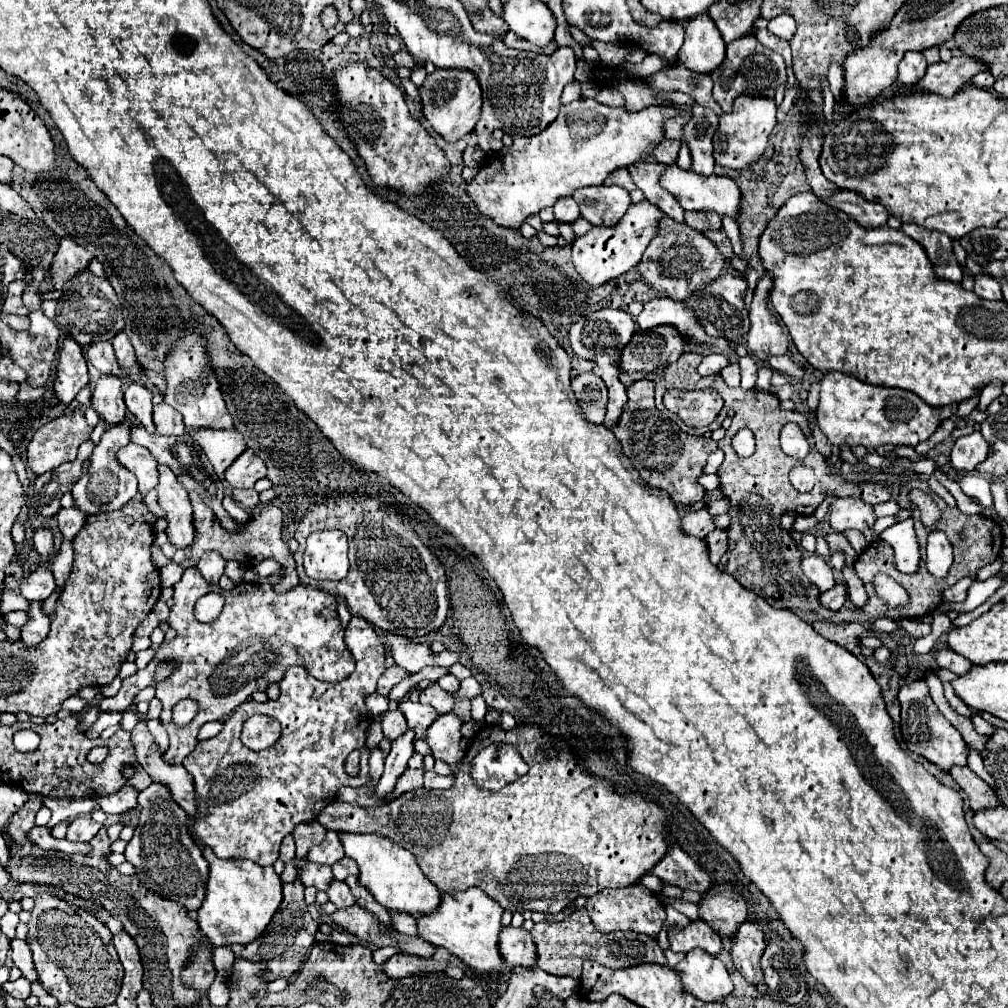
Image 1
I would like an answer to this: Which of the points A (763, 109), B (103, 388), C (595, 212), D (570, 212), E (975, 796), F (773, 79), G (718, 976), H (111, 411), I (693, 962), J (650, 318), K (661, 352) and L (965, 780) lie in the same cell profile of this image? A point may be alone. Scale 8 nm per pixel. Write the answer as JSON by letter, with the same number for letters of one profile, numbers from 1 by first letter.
{"A":1,"B":2,"C":3,"D":4,"E":5,"F":6,"G":7,"H":2,"I":7,"J":8,"K":9,"L":5}

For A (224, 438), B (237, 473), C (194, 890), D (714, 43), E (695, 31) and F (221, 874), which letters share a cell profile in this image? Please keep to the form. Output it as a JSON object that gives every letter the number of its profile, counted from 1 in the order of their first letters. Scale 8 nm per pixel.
{"A":1,"B":2,"C":3,"D":4,"E":4,"F":5}

